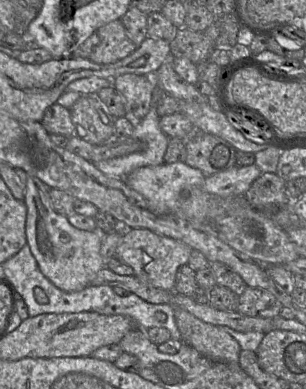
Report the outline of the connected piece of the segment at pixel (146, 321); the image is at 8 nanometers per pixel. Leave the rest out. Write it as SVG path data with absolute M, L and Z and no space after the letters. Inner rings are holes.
M129 293L126 296L119 296L117 294L112 295L113 301L109 306L111 310L114 310L114 313L106 313L104 315L123 315L130 318L134 324L135 328L138 329L148 329L152 327L163 327L169 331L167 327L167 320L163 322L157 319L156 314L159 310L156 307L160 308L160 311L164 313L164 310L161 310L163 304L153 304L139 299L136 294Z

